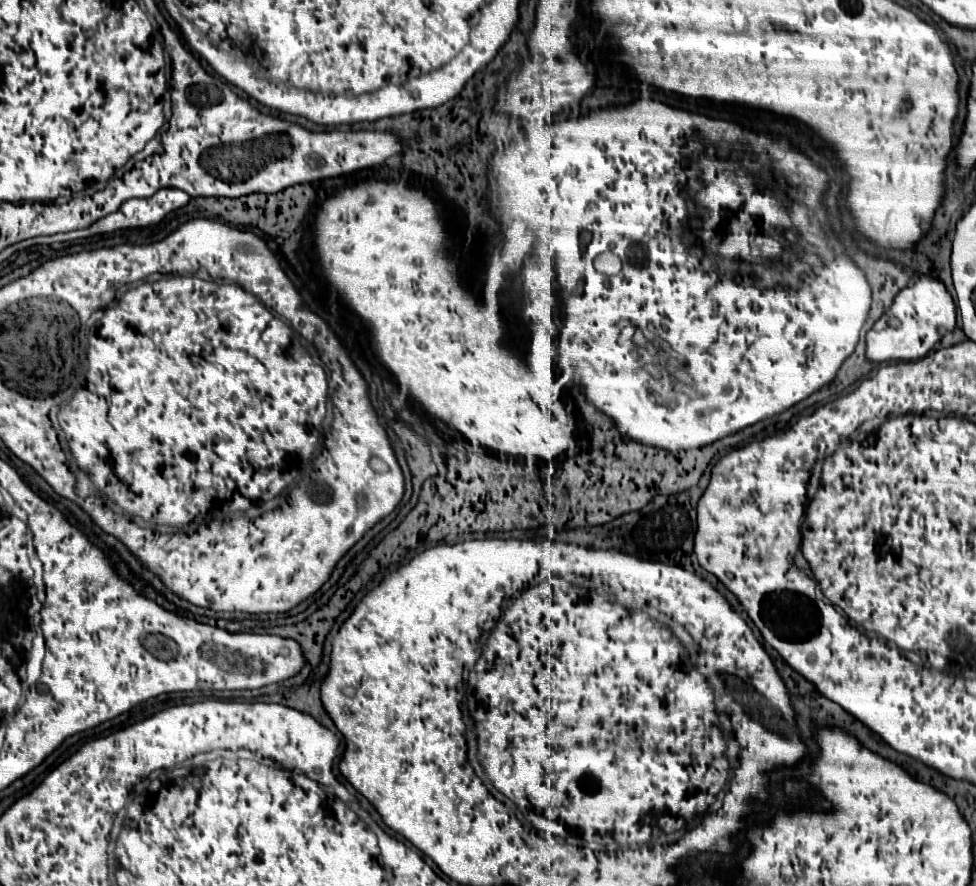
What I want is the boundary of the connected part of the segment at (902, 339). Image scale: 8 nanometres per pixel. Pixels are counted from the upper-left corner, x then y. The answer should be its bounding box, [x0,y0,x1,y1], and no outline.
[866,274,956,364]

